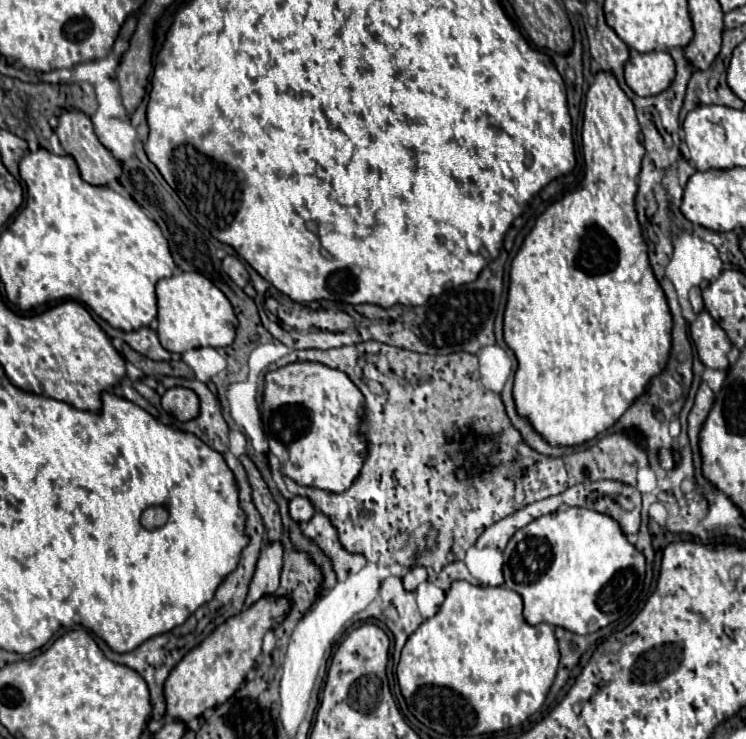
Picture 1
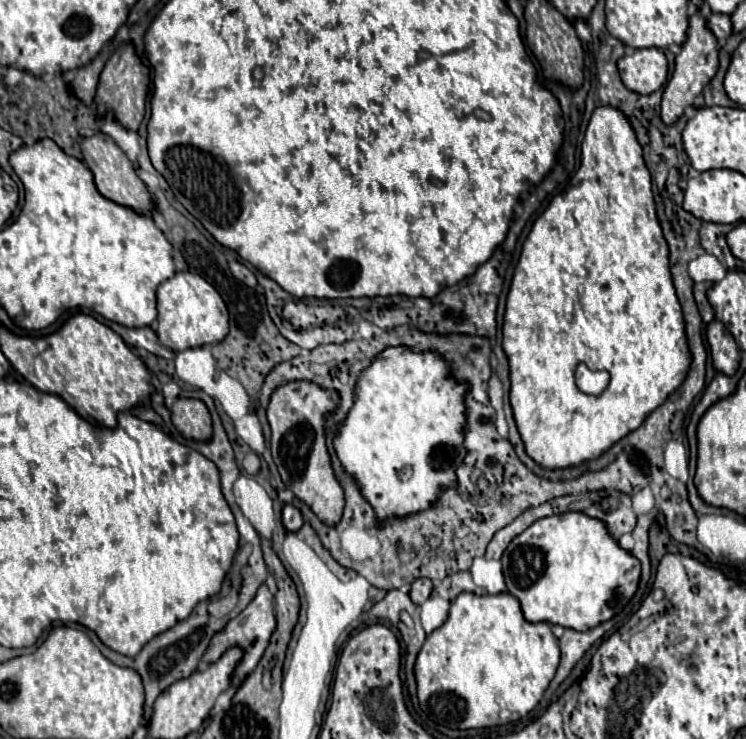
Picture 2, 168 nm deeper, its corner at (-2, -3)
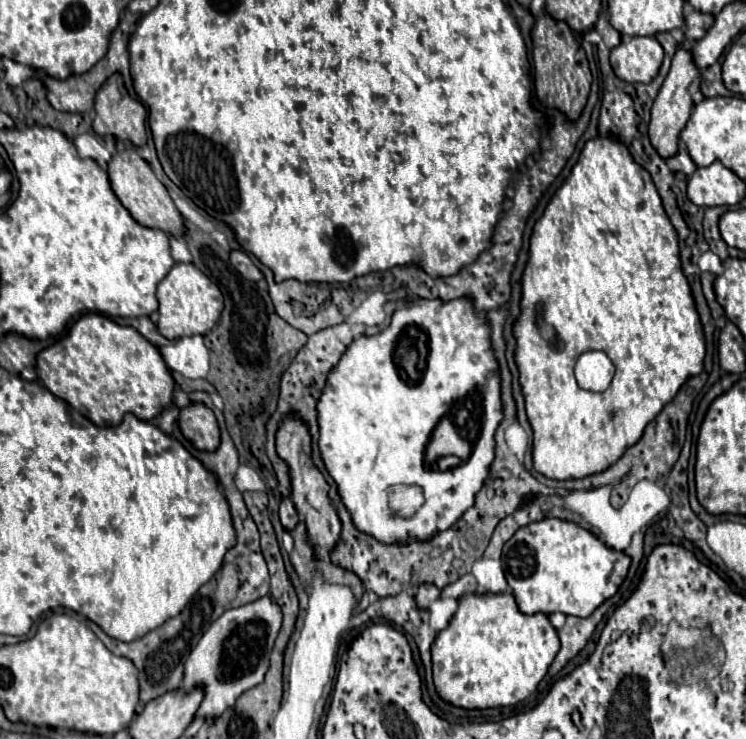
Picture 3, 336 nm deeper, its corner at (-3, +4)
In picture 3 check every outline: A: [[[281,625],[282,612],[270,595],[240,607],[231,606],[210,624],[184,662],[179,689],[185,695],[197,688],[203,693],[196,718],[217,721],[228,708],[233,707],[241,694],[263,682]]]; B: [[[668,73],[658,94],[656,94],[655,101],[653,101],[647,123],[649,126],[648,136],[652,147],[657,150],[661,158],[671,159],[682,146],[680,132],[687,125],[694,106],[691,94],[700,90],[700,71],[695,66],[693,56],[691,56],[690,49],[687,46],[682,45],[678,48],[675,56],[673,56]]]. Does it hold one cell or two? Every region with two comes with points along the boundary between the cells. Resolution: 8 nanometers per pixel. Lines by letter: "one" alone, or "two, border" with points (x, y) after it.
A: one
B: one

